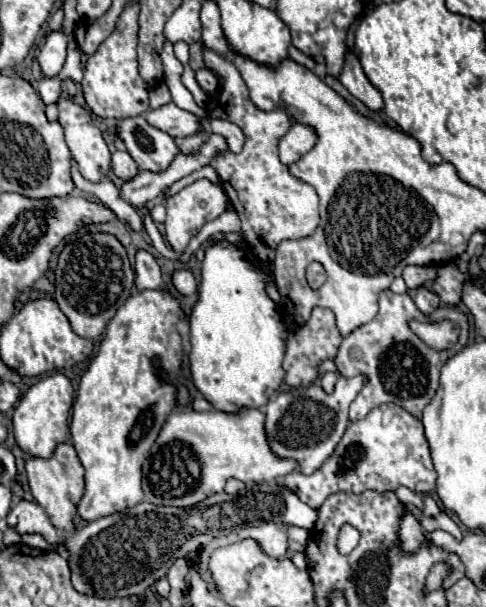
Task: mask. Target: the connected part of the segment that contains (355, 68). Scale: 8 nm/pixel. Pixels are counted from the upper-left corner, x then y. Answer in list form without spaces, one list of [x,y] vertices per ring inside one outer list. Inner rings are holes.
[[[346,51],[346,59],[344,59],[344,67],[340,71],[340,83],[356,97],[360,99],[368,109],[378,111],[384,107],[382,103],[382,95],[380,91],[376,91],[376,87],[372,87],[372,83],[368,81],[368,77],[364,75],[362,67],[360,67],[360,59],[354,51]]]

